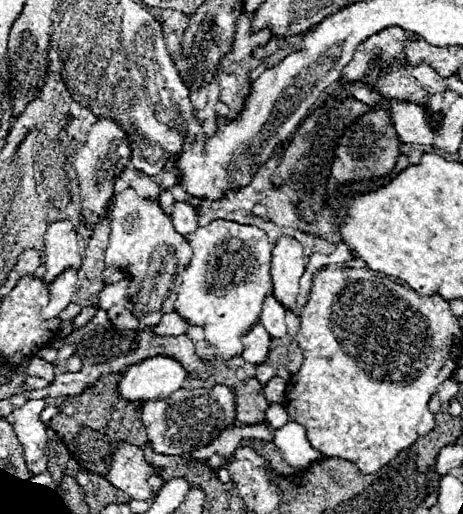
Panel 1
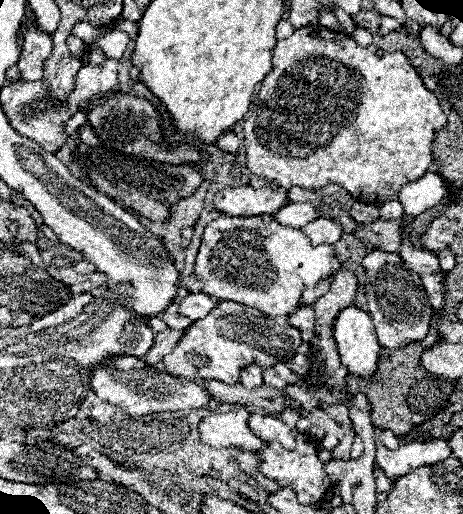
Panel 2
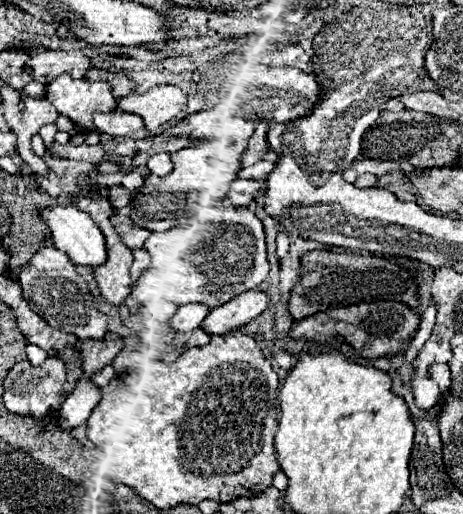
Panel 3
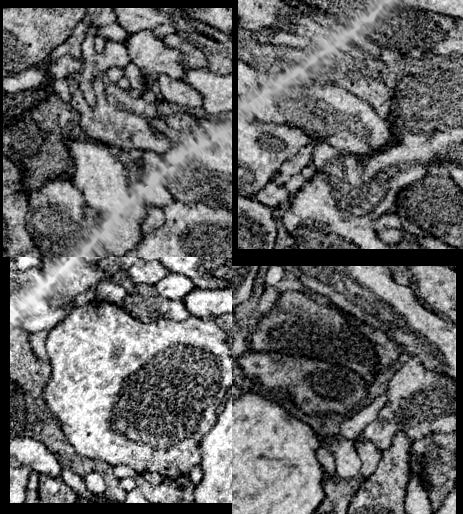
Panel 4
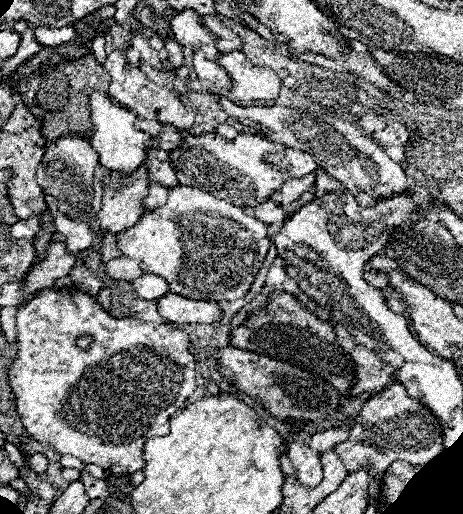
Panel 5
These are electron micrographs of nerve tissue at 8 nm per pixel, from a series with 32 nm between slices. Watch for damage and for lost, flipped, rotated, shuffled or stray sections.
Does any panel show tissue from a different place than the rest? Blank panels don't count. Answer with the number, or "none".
none

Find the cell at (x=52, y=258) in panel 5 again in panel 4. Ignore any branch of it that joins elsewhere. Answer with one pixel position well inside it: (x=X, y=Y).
(x=79, y=274)

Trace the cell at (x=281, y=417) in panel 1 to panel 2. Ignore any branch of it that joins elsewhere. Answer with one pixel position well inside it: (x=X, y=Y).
(x=393, y=208)

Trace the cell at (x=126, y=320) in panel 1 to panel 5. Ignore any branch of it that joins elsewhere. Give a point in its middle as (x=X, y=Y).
(x=168, y=138)

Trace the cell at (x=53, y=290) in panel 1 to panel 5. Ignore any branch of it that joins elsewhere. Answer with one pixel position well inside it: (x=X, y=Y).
(x=208, y=69)

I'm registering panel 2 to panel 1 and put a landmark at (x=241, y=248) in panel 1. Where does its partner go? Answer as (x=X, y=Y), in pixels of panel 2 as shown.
(x=222, y=247)

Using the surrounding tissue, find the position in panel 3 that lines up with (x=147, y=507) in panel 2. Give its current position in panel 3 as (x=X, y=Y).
(x=202, y=2)

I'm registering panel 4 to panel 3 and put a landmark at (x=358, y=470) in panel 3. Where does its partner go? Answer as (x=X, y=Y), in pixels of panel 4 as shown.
(x=257, y=513)

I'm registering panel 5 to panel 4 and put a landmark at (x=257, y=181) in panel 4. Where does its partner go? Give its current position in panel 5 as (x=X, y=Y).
(x=259, y=197)

